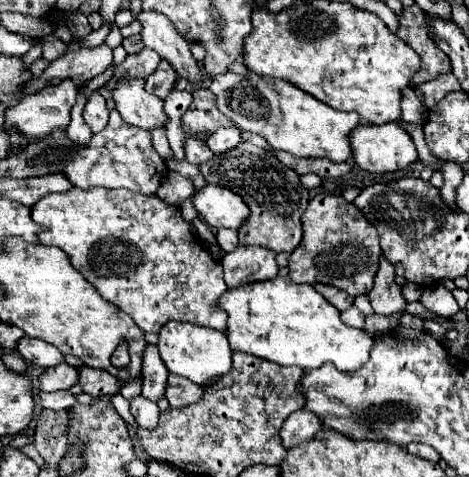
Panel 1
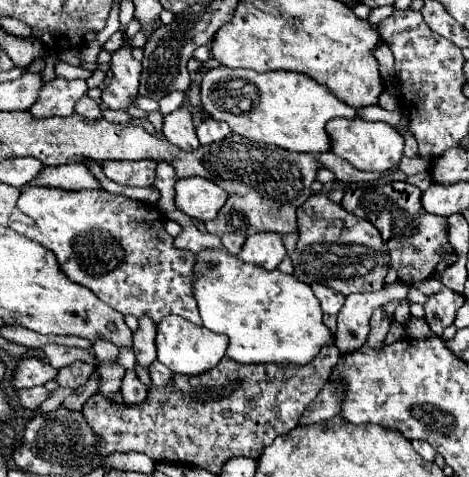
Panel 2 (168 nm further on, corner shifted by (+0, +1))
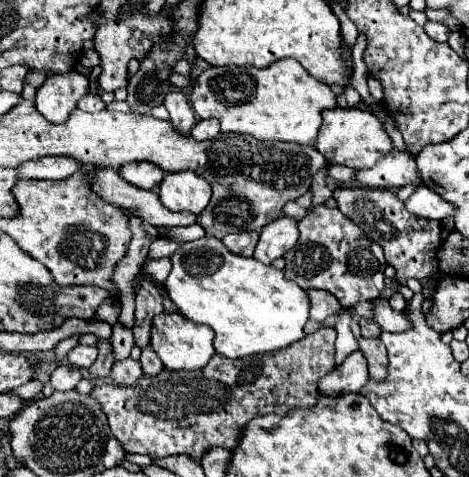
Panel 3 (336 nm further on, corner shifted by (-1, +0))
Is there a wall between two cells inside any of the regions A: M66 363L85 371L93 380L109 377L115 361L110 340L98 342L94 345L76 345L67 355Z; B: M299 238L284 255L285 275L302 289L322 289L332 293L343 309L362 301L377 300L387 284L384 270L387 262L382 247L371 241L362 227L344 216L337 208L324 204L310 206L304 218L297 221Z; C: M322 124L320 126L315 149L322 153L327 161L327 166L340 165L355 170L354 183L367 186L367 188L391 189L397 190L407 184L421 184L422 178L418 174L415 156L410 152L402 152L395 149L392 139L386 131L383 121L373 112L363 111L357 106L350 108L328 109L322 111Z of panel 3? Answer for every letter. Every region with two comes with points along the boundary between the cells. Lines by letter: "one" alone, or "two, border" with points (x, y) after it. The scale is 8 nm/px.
A: two, border (97, 346), (98, 354), (85, 372)
B: one
C: two, border (394, 147), (373, 167), (355, 170)

